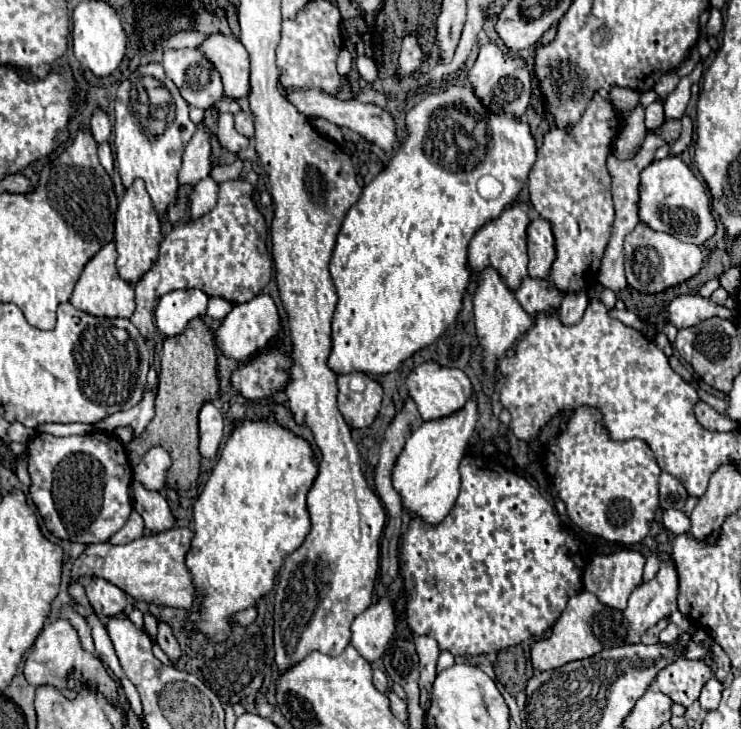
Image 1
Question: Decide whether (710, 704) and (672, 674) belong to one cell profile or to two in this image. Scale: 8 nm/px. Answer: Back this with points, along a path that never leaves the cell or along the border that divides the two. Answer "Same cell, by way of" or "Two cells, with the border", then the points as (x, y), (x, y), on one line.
Two cells, with the border (698, 700), (699, 695), (701, 694), (703, 687), (705, 686), (705, 683), (707, 683), (707, 681), (709, 681), (709, 679), (712, 679), (714, 676)

